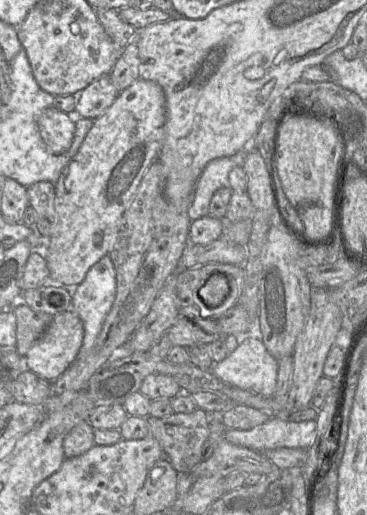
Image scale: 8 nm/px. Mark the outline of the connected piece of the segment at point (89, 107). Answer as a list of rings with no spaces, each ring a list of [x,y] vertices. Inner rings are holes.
[[[101,76],[78,94],[77,116],[97,119],[113,104],[119,92],[109,76]]]

